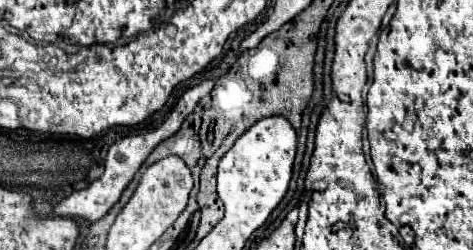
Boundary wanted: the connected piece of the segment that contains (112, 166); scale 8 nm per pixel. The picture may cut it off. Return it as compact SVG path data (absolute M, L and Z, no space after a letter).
M203 80L203 82L195 84L193 88L189 88L189 90L179 98L179 102L177 102L175 108L173 108L173 112L165 118L165 122L161 124L161 128L155 128L155 130L145 132L145 134L140 132L131 133L125 136L125 138L121 138L119 142L115 142L115 144L109 148L109 154L107 154L107 160L105 160L105 174L103 174L99 180L95 180L91 186L87 186L85 190L77 190L77 192L73 192L69 198L61 200L61 202L53 208L53 214L57 214L57 216L69 216L69 218L79 218L79 220L91 220L91 222L103 218L103 216L119 202L123 190L129 186L129 182L133 180L133 176L137 174L137 170L141 168L141 164L145 162L145 158L151 154L151 150L153 150L159 142L171 138L171 136L181 128L181 124L183 124L183 120L187 118L187 114L193 112L193 108L197 106L197 102L199 102L203 96L207 96L207 94L213 90L213 86L215 86L213 80Z

